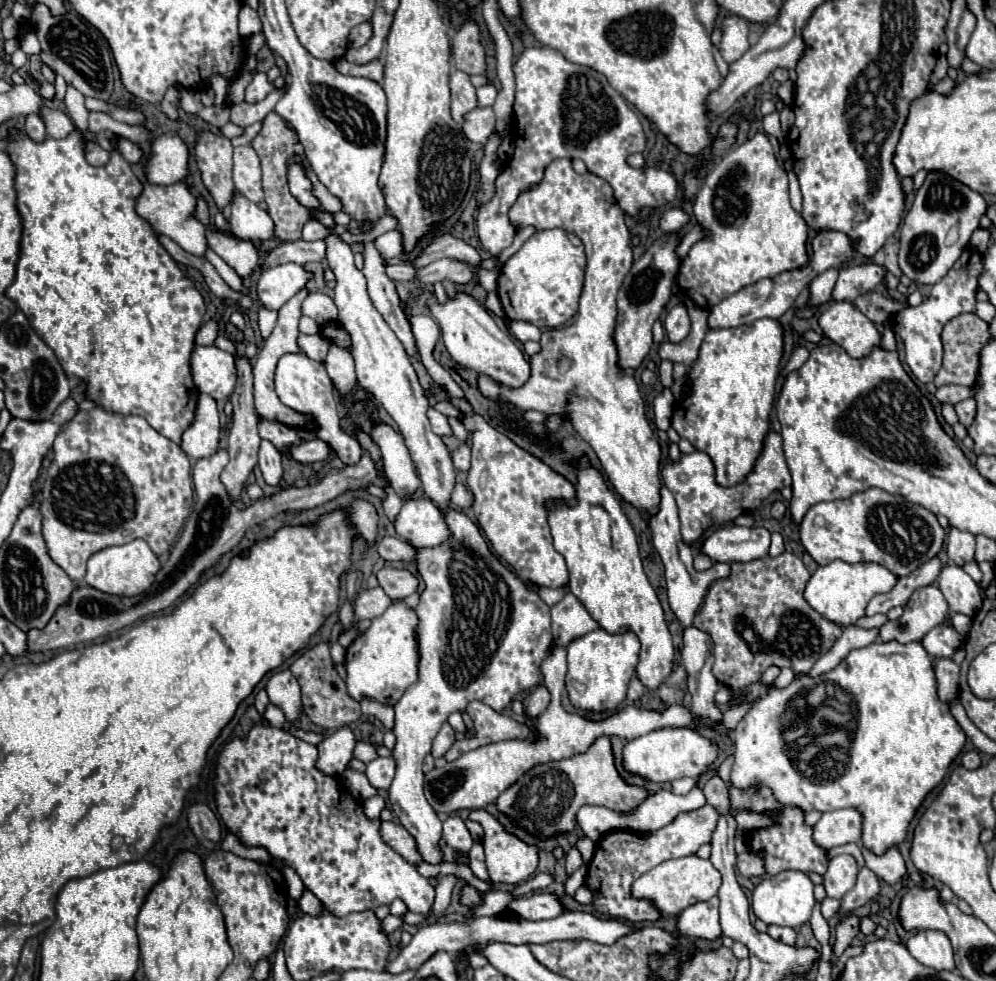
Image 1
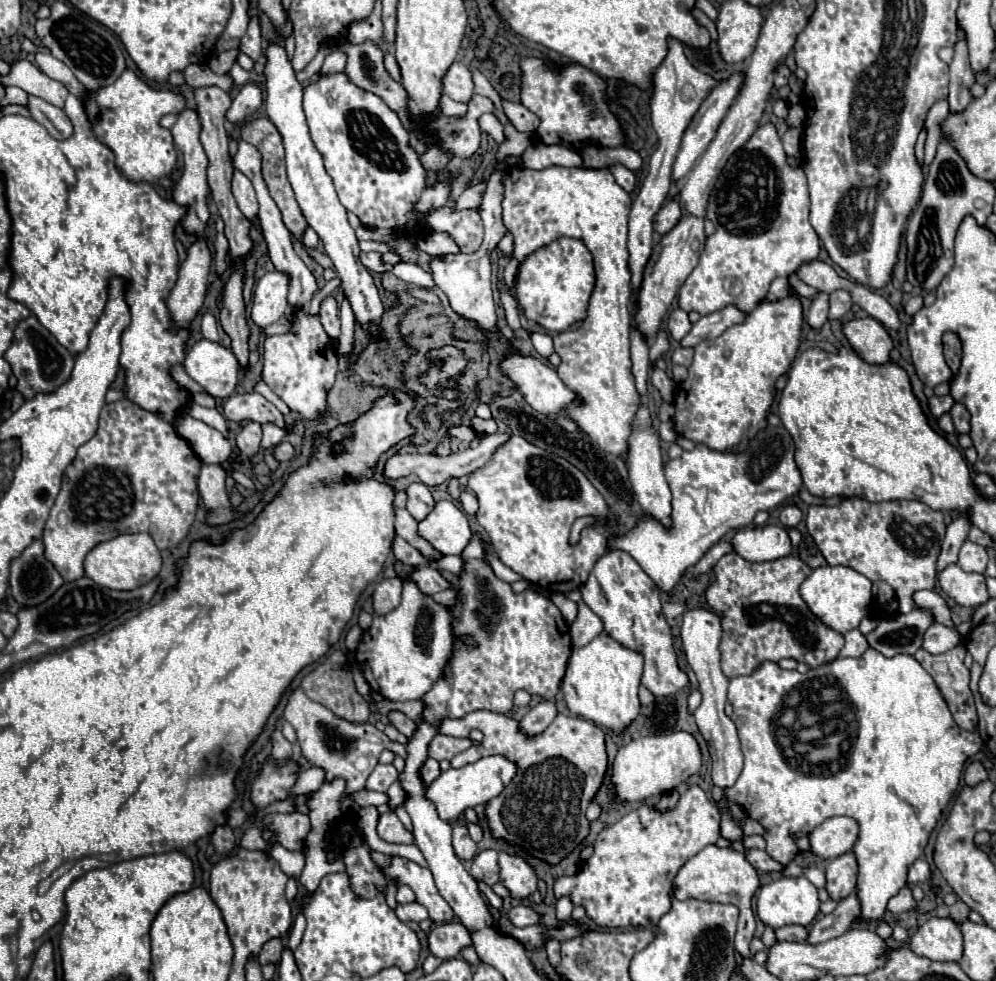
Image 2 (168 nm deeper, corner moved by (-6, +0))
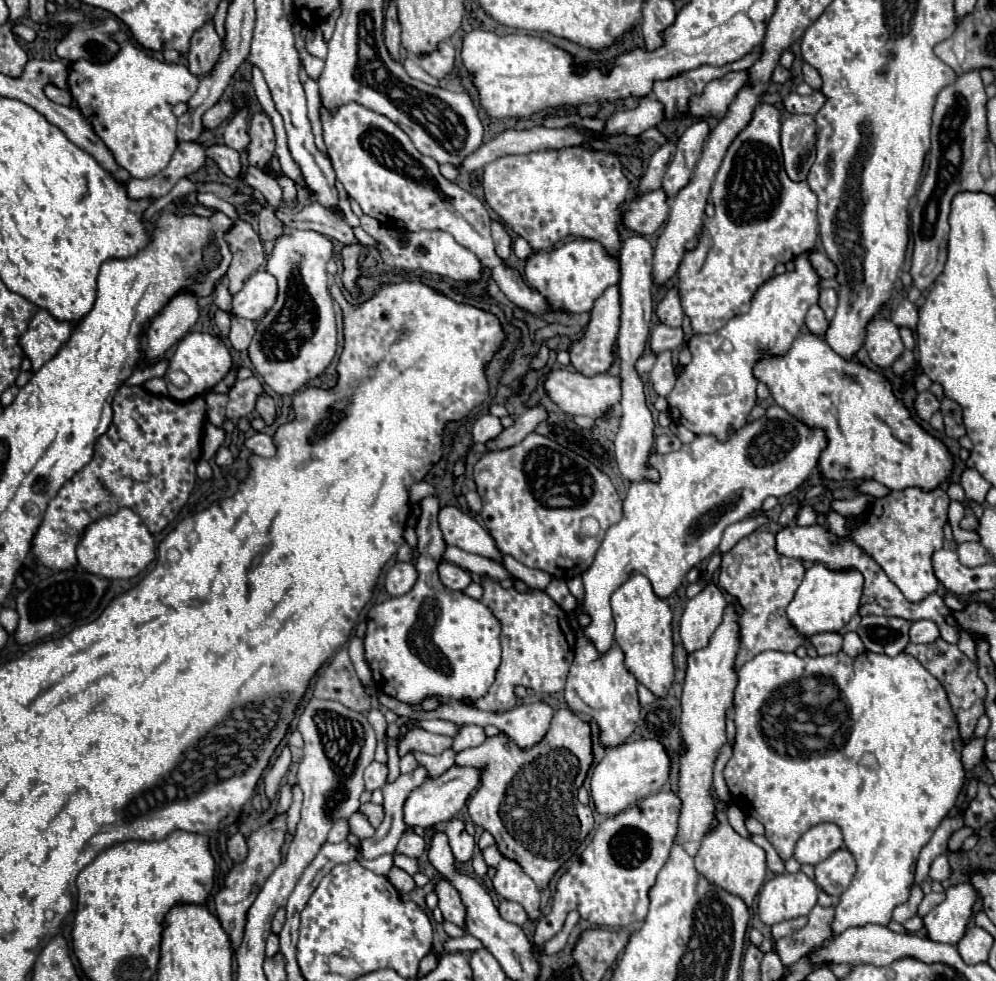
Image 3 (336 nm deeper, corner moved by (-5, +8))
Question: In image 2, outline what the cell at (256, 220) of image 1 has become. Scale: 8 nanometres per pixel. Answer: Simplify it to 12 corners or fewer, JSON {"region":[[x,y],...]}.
{"region":[[234,171],[232,193],[250,223],[258,217],[250,179]]}

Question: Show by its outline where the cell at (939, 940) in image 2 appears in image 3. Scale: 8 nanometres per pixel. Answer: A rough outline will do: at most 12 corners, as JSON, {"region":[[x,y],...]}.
{"region":[[971,883],[949,887],[925,915],[933,941],[955,945],[979,897]]}

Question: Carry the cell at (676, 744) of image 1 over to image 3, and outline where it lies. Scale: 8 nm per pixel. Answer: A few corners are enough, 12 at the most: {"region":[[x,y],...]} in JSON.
{"region":[[653,739],[607,749],[591,775],[597,813],[617,815],[669,781]]}

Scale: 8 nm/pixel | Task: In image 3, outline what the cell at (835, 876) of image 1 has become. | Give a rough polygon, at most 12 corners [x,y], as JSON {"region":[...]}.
{"region":[[847,849],[815,865],[815,883],[839,897],[855,875]]}

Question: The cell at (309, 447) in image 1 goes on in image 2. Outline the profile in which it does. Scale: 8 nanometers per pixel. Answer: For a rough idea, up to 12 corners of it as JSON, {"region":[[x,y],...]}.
{"region":[[282,441],[274,455],[278,461],[292,461],[296,457],[294,447]]}

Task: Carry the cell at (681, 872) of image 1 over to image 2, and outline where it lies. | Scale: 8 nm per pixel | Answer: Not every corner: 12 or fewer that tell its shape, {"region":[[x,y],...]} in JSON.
{"region":[[704,847],[674,877],[674,897],[734,903],[736,951],[752,957],[750,901],[760,881],[746,855]]}

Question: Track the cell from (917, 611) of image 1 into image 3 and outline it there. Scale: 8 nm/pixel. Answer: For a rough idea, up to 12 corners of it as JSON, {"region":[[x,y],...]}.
{"region":[[867,615],[857,635],[869,651],[895,657],[909,643],[911,623]]}

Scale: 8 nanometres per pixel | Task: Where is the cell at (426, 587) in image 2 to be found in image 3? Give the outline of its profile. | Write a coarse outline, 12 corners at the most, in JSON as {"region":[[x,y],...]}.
{"region":[[453,563],[439,565],[445,587],[463,591],[471,575]]}

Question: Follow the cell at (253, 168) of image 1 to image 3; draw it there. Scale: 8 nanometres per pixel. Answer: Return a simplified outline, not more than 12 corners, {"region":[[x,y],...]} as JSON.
{"region":[[249,107],[235,111],[223,141],[235,151],[249,145]]}

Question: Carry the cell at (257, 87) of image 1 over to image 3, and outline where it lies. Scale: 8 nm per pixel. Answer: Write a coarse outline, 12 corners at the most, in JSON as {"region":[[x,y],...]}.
{"region":[[219,101],[203,115],[205,129],[219,127],[235,111],[231,101]]}

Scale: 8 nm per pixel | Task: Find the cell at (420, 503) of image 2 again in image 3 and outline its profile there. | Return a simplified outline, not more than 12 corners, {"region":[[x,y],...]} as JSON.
{"region":[[437,497],[421,501],[415,587],[369,611],[383,693],[473,705],[501,623],[439,581]]}

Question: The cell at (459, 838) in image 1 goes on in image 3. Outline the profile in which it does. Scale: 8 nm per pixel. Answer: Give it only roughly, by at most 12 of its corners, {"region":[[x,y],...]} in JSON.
{"region":[[451,819],[445,835],[457,863],[471,861],[475,839]]}

